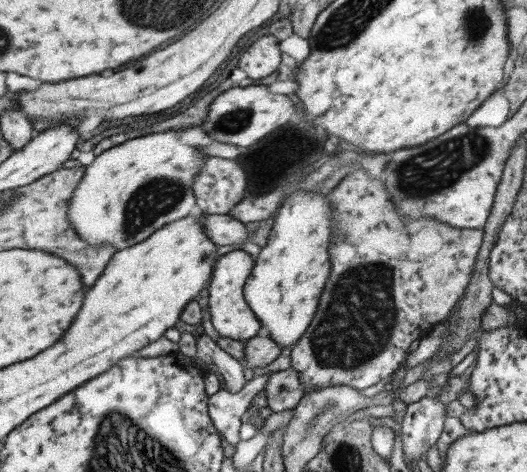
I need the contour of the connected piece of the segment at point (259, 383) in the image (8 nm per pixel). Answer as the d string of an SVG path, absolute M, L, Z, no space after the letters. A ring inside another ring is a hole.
M270 372L258 373L257 377L246 381L245 385L235 393L220 388L207 398L207 413L213 427L229 444L235 445L239 441L241 416L247 410L250 399L260 395L260 390L263 390L270 374Z

